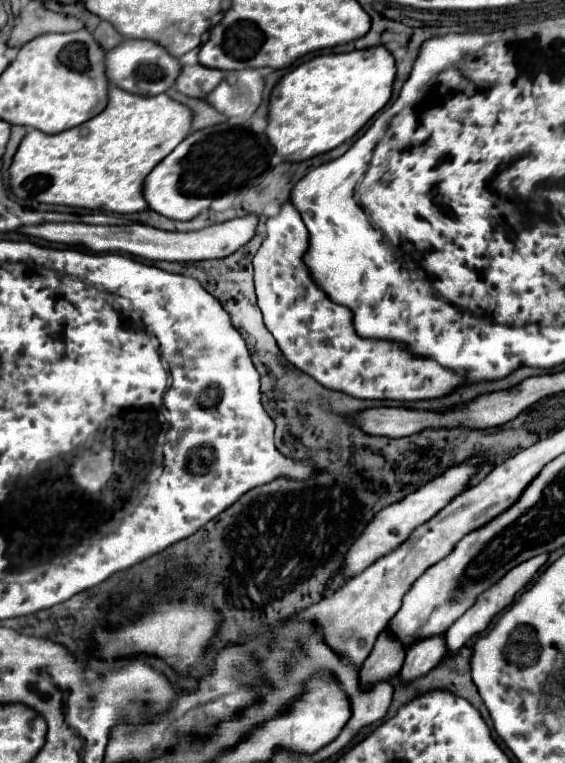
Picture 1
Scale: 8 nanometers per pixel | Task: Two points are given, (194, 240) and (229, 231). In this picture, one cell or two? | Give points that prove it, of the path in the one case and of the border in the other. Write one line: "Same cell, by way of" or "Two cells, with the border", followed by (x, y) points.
Same cell, by way of (211, 240)

